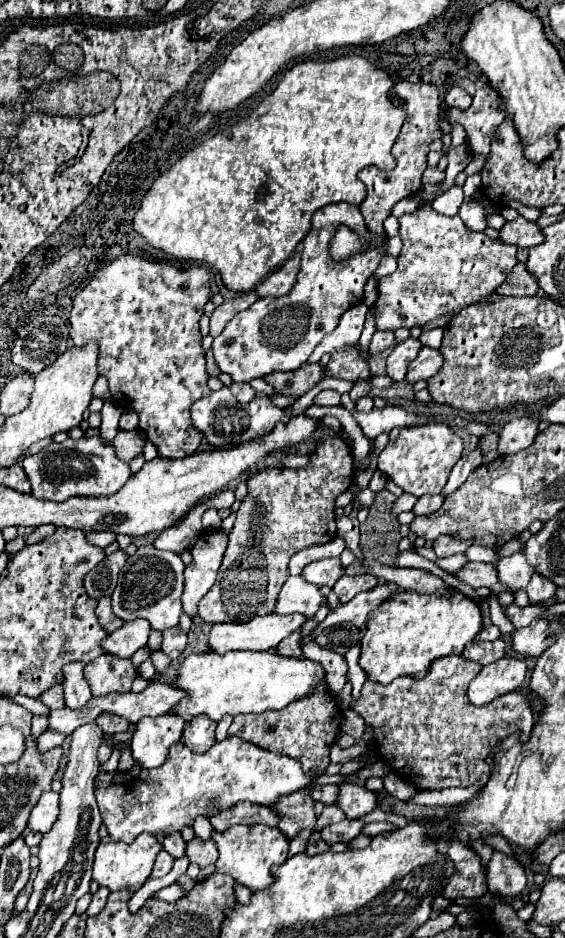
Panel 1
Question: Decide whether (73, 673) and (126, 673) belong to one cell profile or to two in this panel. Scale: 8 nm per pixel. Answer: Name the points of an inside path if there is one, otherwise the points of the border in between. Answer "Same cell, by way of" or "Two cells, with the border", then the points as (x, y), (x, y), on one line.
Two cells, with the border (85, 665), (84, 678), (88, 681), (93, 696)

